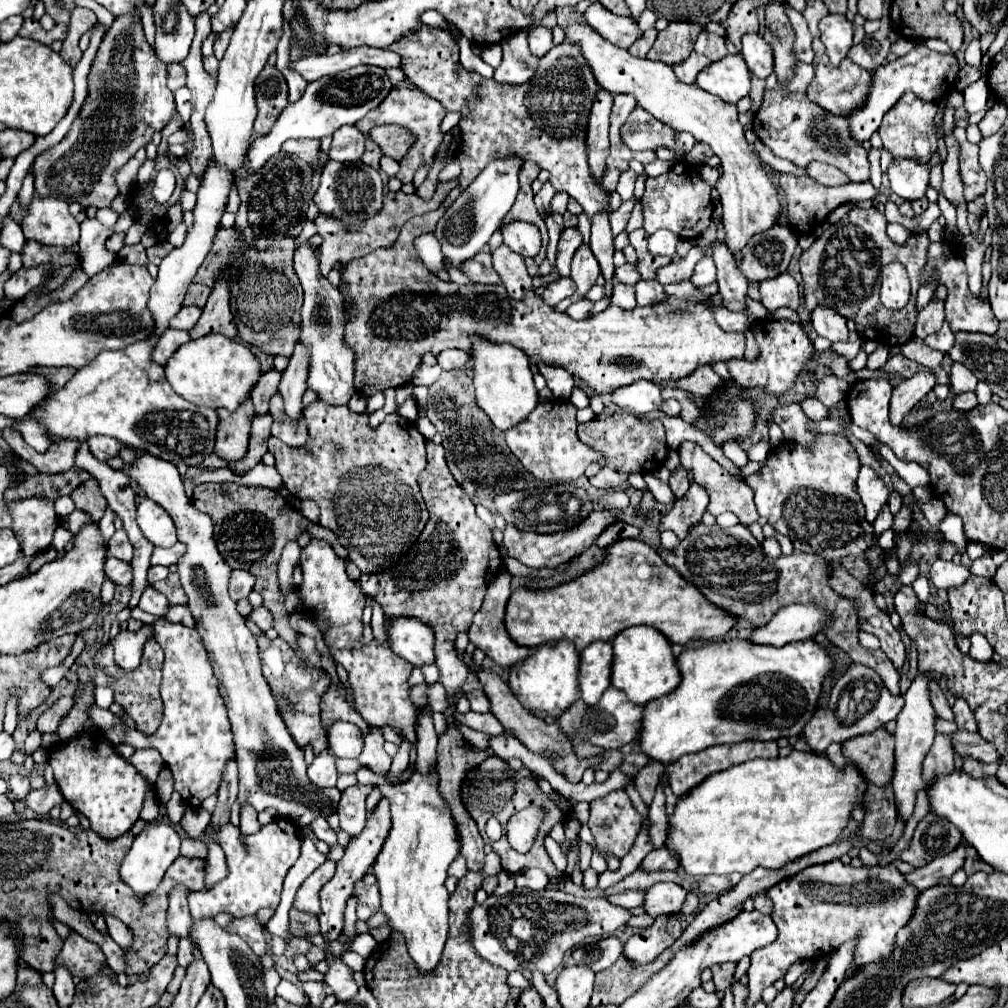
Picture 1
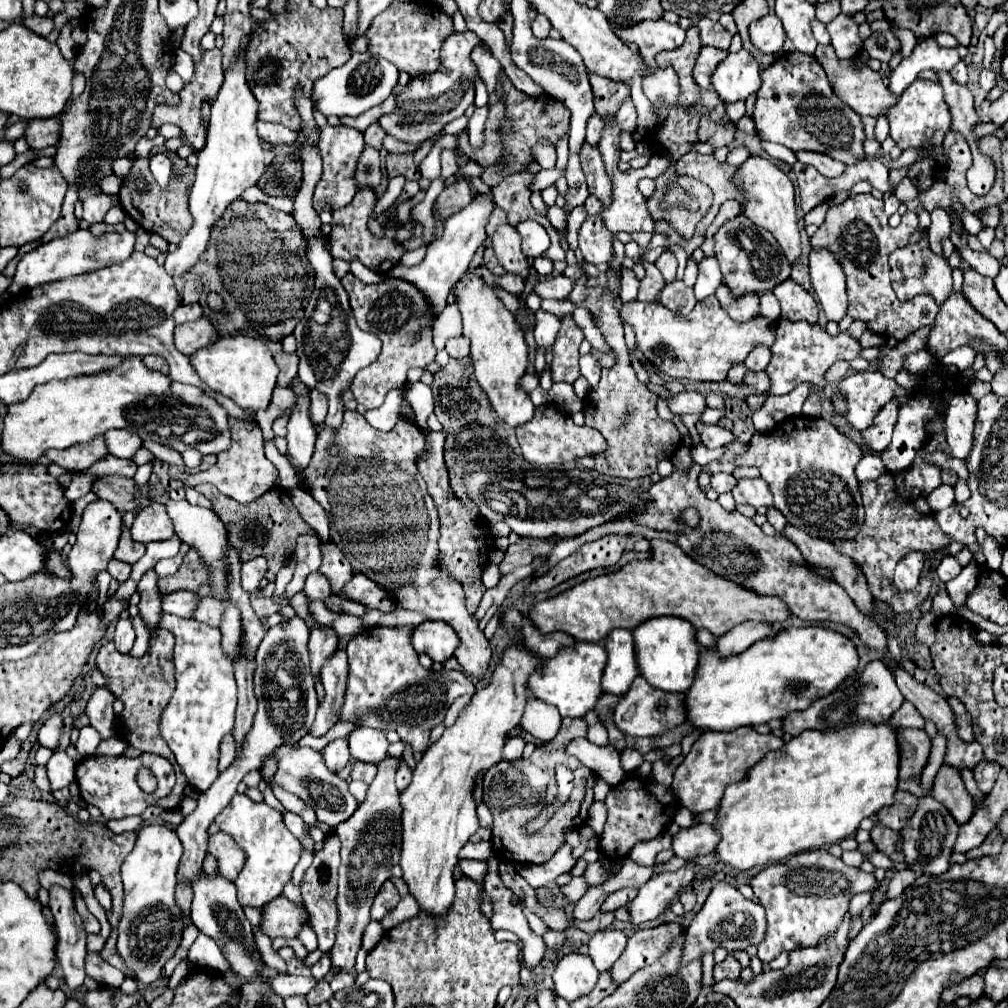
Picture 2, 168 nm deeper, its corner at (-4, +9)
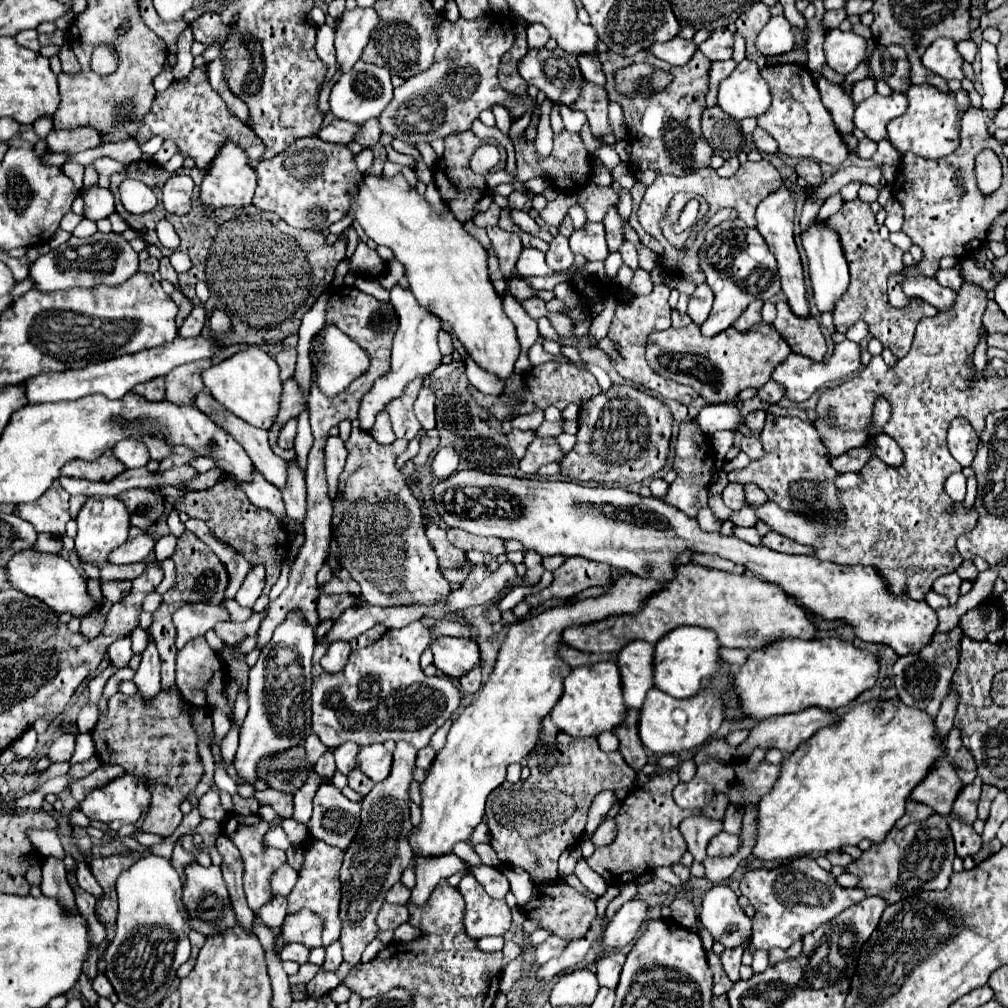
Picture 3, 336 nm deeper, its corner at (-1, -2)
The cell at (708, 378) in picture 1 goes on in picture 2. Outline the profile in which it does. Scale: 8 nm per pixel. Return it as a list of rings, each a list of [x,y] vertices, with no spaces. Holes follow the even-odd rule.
[[[760,371],[760,373],[746,373],[746,381],[742,387],[754,387],[758,393],[766,393],[770,389],[770,377]]]

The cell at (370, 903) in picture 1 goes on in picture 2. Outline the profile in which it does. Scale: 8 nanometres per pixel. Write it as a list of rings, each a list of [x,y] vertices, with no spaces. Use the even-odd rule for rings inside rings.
[[[386,881],[380,889],[380,893],[376,895],[374,899],[374,905],[372,905],[372,919],[380,921],[386,913],[390,913],[400,901],[400,895],[398,895],[398,889],[394,887],[392,881]]]

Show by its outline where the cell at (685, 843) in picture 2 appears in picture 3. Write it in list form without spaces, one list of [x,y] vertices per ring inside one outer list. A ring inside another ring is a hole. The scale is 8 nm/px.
[[[721,832],[709,840],[707,856],[731,856],[737,852],[737,848],[739,848],[739,836]]]

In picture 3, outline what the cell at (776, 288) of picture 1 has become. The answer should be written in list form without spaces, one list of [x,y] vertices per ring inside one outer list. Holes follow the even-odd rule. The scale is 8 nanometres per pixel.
[[[785,300],[777,302],[777,318],[773,322],[775,330],[787,340],[793,352],[805,354],[811,360],[823,360],[827,346],[821,334],[819,322],[813,316],[795,316]]]

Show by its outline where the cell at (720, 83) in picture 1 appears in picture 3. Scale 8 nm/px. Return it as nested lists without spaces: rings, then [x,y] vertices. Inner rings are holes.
[[[747,58],[739,62],[737,68],[719,84],[717,106],[735,120],[747,116],[757,118],[769,108],[769,102],[769,86],[761,78],[757,64]]]

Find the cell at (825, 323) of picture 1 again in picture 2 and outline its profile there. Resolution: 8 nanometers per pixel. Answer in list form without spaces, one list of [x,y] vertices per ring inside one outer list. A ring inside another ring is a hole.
[[[824,247],[810,251],[810,279],[828,321],[838,323],[846,315],[848,299],[844,271],[840,269],[840,261],[832,257],[832,251]]]

